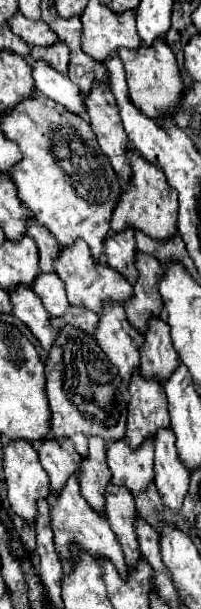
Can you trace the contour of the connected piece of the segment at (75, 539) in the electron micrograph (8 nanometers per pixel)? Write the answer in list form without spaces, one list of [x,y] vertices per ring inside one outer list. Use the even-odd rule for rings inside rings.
[[[71,477],[65,485],[65,489],[59,493],[59,497],[49,495],[47,503],[51,507],[51,529],[55,533],[55,549],[61,557],[63,563],[73,563],[73,555],[69,555],[69,545],[79,545],[83,551],[89,551],[89,555],[93,555],[95,559],[109,559],[117,571],[121,571],[121,577],[125,579],[125,575],[129,575],[129,567],[121,555],[121,545],[117,543],[115,533],[111,531],[109,523],[105,517],[101,517],[99,513],[95,513],[89,503],[83,499],[81,491],[79,491],[79,483],[75,477]]]

